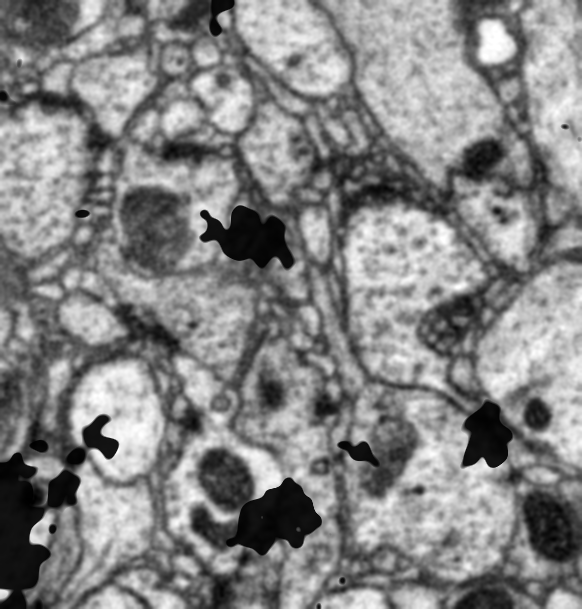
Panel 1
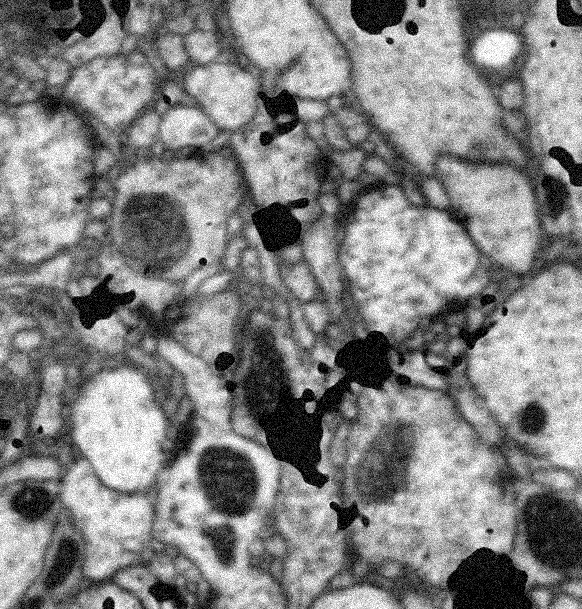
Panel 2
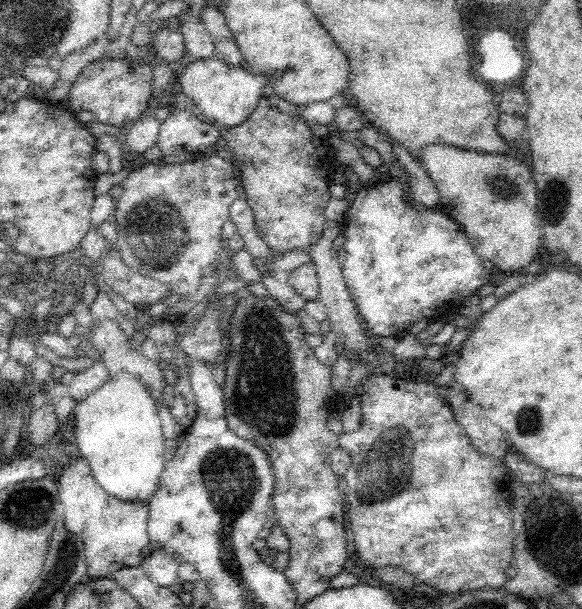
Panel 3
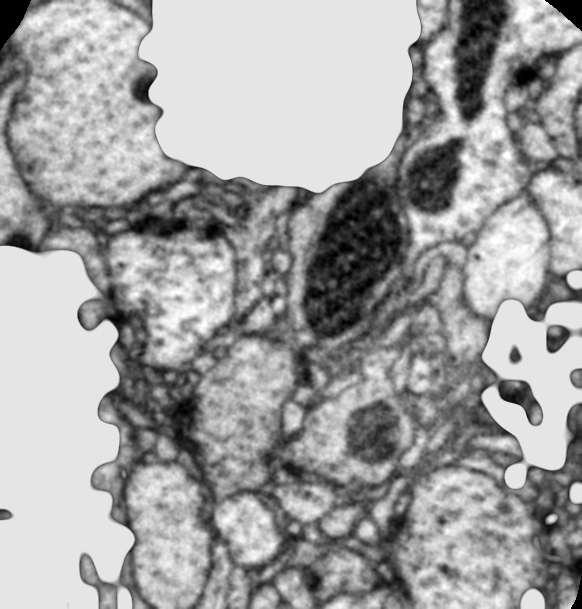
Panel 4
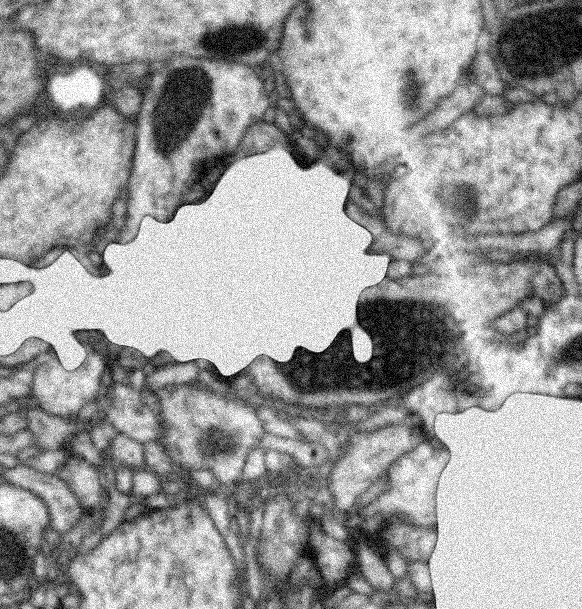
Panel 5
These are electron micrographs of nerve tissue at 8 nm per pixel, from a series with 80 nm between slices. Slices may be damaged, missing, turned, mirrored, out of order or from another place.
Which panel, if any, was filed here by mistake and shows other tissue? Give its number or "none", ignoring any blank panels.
none

